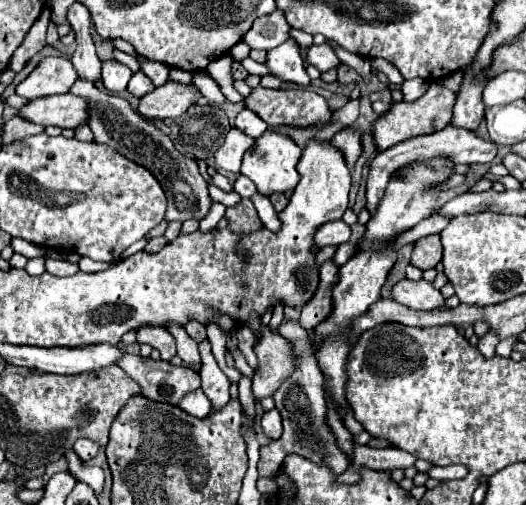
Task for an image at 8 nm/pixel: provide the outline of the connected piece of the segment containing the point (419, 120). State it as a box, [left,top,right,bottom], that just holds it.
[374,83,456,151]

